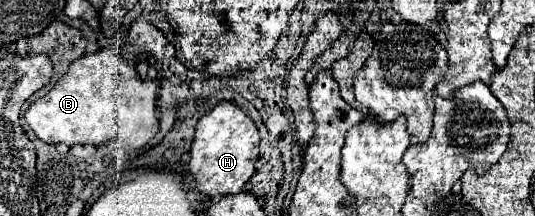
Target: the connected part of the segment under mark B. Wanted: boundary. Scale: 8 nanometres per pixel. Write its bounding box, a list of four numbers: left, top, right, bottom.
[25,19,165,147]

